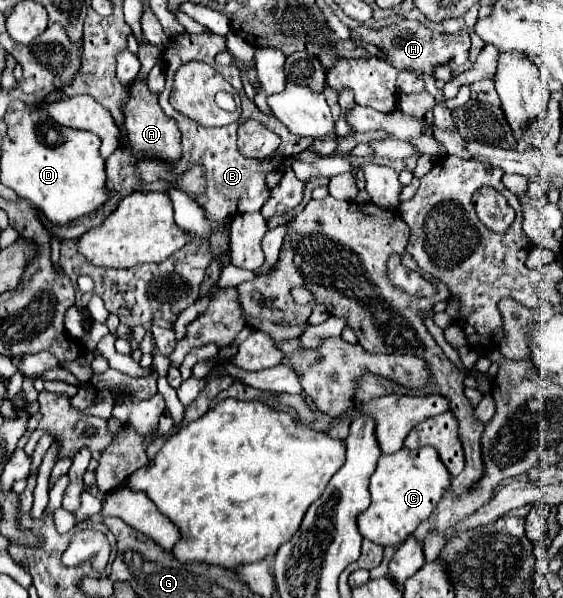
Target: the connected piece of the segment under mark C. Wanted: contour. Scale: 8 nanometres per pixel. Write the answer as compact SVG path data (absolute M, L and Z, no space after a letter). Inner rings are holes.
M425 446L423 450L399 450L389 456L381 456L377 470L371 476L369 492L371 504L357 516L357 528L363 538L379 546L395 546L405 542L415 528L431 516L443 498L445 486L451 484L451 476L443 462L439 462L435 450Z

